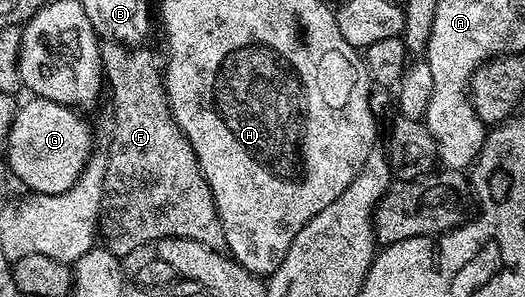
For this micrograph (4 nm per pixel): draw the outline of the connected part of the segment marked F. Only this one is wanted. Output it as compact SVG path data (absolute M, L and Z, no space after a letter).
M103 42L99 45L99 53L101 54L101 62L103 63L103 74L105 77L105 88L111 92L111 116L115 119L115 129L111 132L111 145L105 151L105 182L103 183L103 193L101 194L101 206L99 207L99 223L97 225L98 235L101 237L102 243L110 250L114 256L123 257L131 250L141 246L142 244L150 244L159 236L180 236L181 238L193 238L193 242L201 242L201 246L209 246L218 252L226 249L225 230L221 230L221 218L217 214L217 206L213 202L213 196L209 190L209 186L205 182L205 178L199 169L197 162L197 154L193 150L193 146L185 138L185 134L177 126L177 122L173 118L173 114L167 105L167 91L163 85L163 73L161 71L161 60L154 56L147 49L147 46L128 46L126 44L117 44L114 42Z

